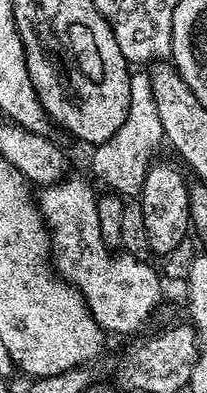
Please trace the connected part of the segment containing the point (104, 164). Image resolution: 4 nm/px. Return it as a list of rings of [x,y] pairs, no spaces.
[[[135,71],[129,78],[130,98],[128,99],[127,116],[119,131],[103,144],[94,146],[90,152],[91,169],[94,175],[107,183],[110,192],[118,193],[127,199],[140,196],[143,183],[146,181],[146,171],[152,164],[153,151],[164,140],[163,129],[155,97],[152,91],[150,74],[145,71]]]

